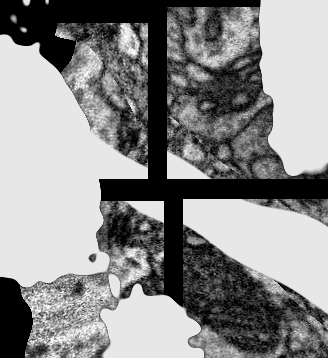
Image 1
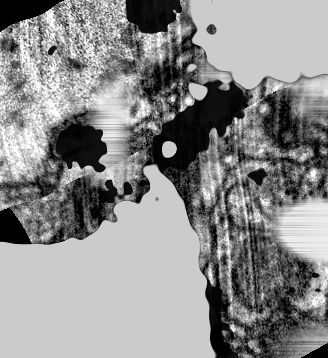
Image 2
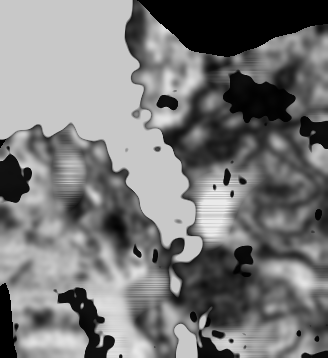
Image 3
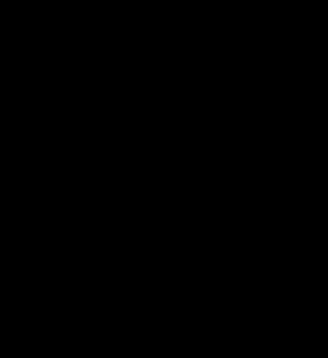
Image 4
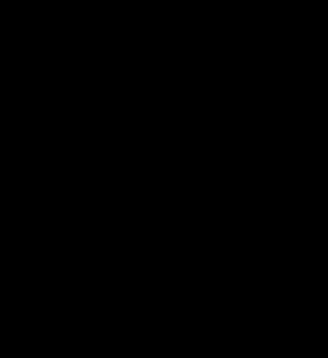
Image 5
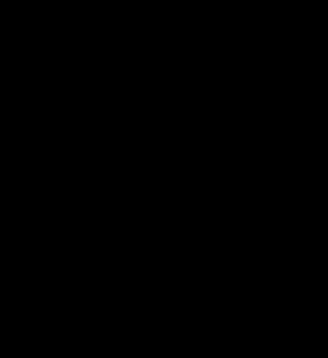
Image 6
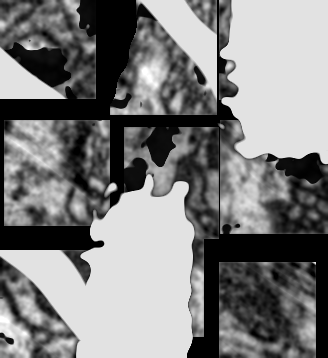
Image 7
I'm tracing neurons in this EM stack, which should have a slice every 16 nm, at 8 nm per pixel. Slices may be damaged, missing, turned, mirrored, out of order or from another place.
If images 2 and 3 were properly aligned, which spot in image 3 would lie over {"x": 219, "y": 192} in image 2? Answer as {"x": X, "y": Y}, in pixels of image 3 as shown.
{"x": 255, "y": 232}

